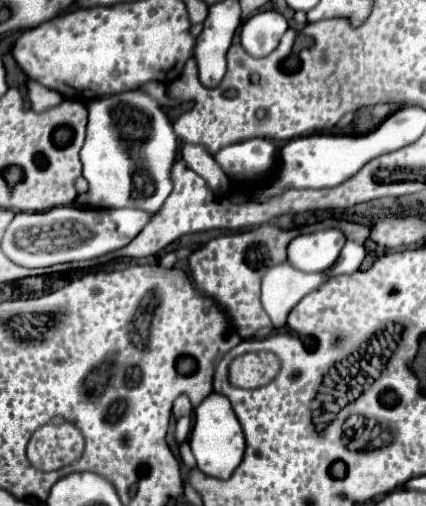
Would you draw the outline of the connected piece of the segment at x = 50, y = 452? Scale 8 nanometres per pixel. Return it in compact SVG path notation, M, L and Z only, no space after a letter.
M47 423L39 427L29 445L27 459L39 471L57 471L71 465L83 453L83 437L71 423Z

